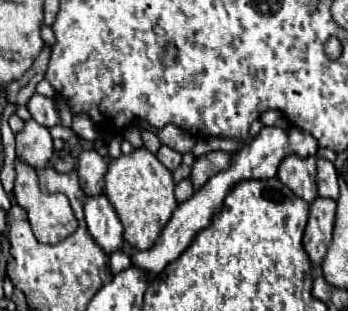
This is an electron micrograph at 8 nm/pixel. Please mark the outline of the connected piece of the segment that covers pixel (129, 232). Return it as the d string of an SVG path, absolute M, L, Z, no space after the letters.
M146 147L134 149L130 155L120 155L108 165L104 175L104 193L110 199L122 227L124 241L138 249L150 249L158 239L160 231L170 221L174 209L178 207L174 197L174 179L172 173L162 167L162 163Z

